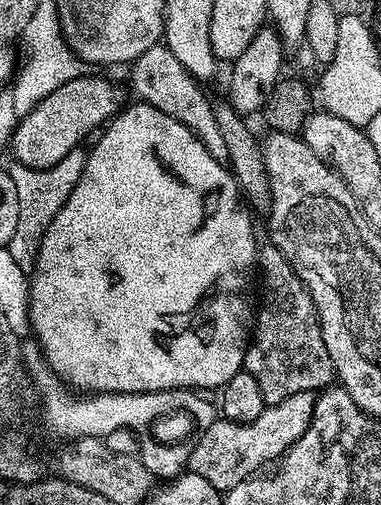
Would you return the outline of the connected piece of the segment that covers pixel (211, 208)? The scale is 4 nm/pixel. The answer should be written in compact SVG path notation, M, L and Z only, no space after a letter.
M135 104L129 109L128 106L121 108L103 126L102 132L95 138L96 146L87 150L84 170L78 183L74 183L74 191L70 191L58 215L54 215L50 227L46 227L46 235L42 235L42 243L36 252L36 263L30 270L28 283L31 332L40 343L48 368L65 386L84 395L157 393L167 389L216 391L243 370L248 322L247 273L258 252L258 240L256 241L256 233L252 230L253 214L242 204L240 188L236 186L232 170L225 162L214 159L214 155L210 155L210 151L206 151L197 137L189 129L182 127L182 123L178 123L178 119L170 119L170 115L149 105Z

